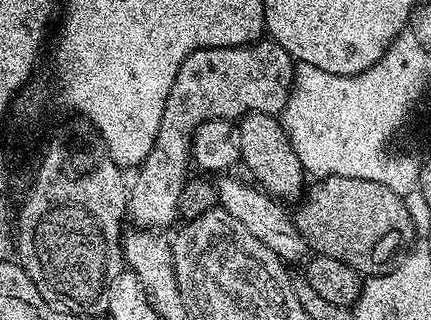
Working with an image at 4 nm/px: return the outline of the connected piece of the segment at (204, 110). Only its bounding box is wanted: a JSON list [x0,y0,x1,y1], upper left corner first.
[128,40,295,231]

